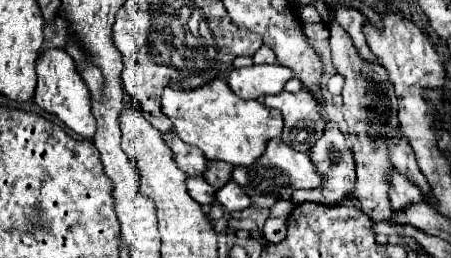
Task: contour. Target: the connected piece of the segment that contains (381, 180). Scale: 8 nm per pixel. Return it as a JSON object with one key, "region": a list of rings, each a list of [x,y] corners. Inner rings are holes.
{"region":[[[333,22],[331,30],[331,56],[335,70],[345,78],[343,86],[343,116],[347,122],[347,132],[353,144],[353,158],[357,168],[355,188],[339,202],[331,202],[327,206],[345,204],[351,198],[357,198],[359,210],[363,210],[375,222],[387,222],[387,210],[391,210],[391,202],[387,198],[387,170],[391,170],[389,148],[395,144],[397,136],[397,98],[393,94],[393,86],[387,82],[387,70],[379,64],[369,64],[355,54],[355,46],[351,46],[351,38],[347,32]]]}

